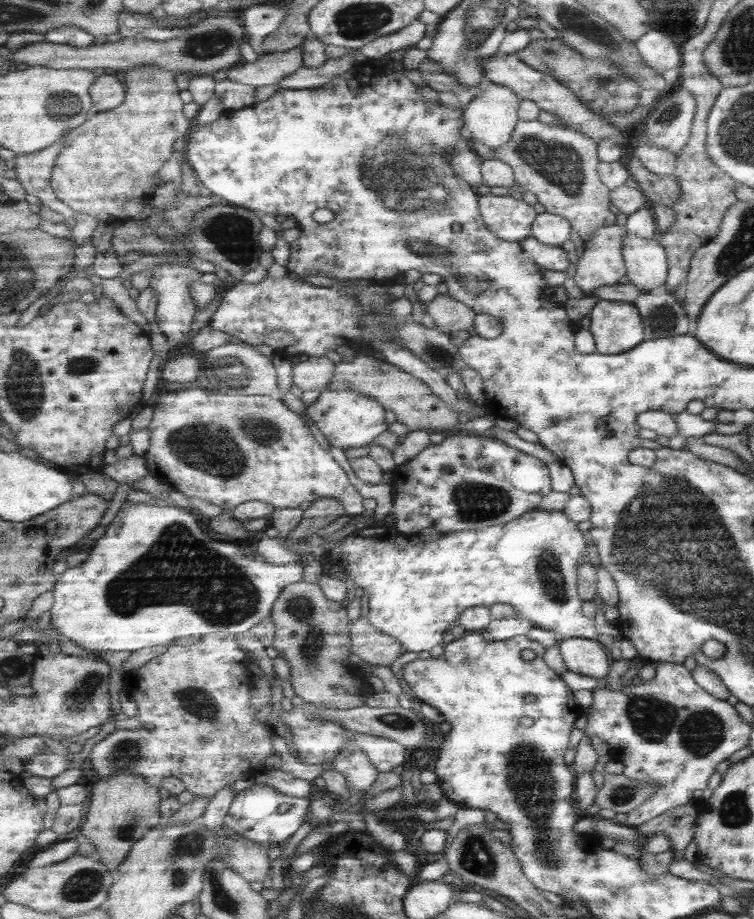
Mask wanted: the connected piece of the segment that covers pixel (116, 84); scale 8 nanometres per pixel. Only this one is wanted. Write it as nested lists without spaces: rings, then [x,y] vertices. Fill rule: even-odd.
[[[107,73],[92,88],[97,112],[115,111],[126,102],[127,86],[121,74]]]

